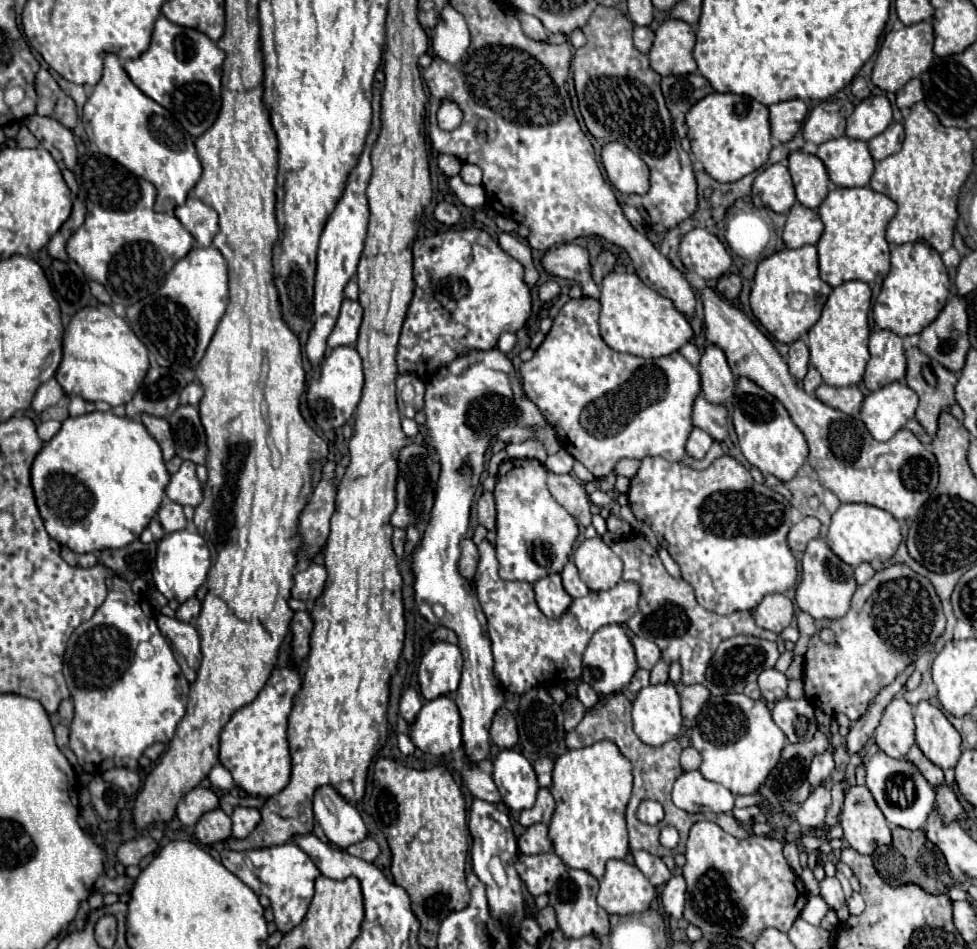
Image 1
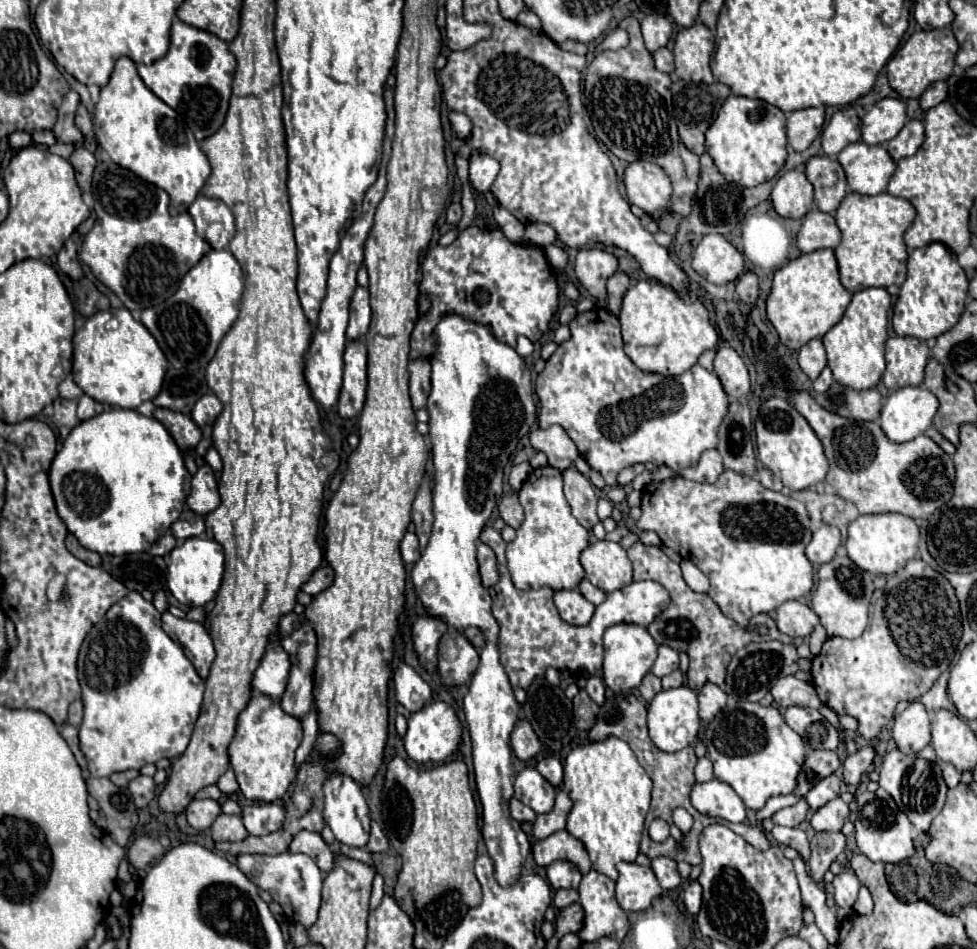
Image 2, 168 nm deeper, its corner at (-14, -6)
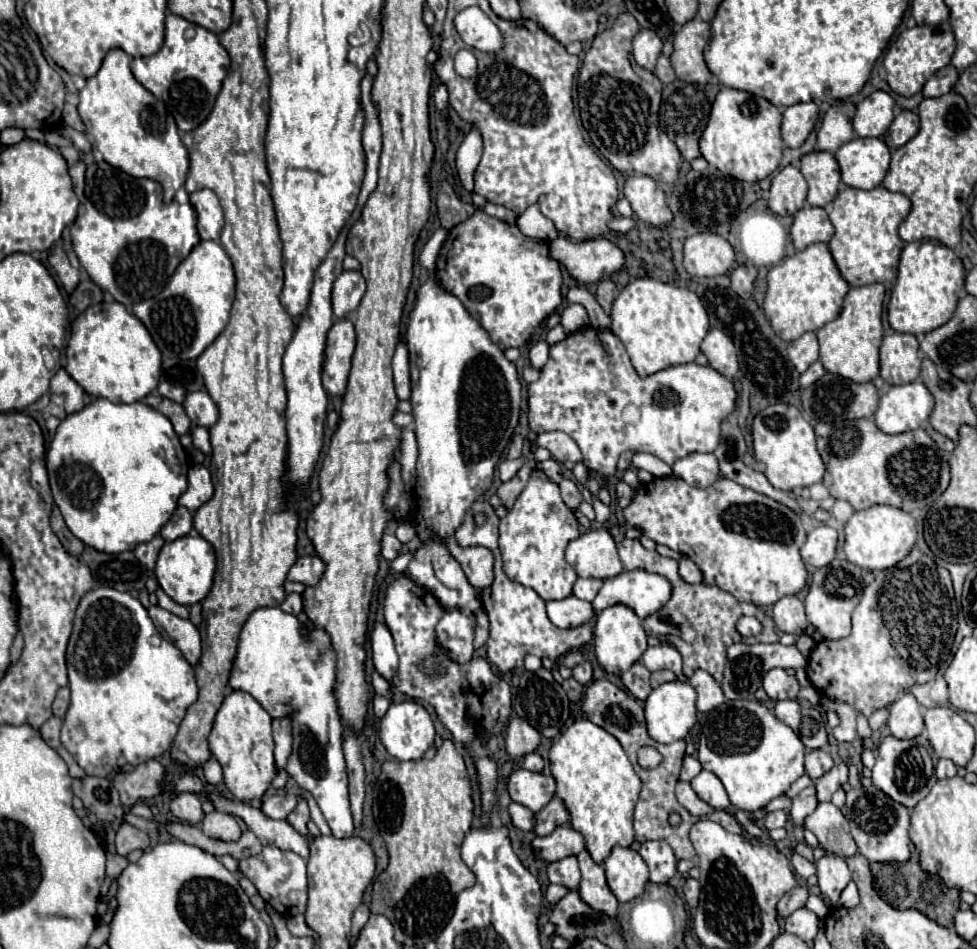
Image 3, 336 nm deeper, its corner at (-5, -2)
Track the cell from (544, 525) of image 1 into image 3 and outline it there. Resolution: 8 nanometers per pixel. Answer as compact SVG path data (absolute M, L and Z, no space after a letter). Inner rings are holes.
M535 469L527 487L517 497L513 509L501 519L499 549L503 557L503 571L511 581L535 589L545 601L565 599L571 595L577 573L565 561L569 541L579 537L579 523L565 507L559 485L553 483L541 469Z

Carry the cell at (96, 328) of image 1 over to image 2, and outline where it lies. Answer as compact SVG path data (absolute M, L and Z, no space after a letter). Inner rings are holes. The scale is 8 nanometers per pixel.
M126 307L97 312L74 335L74 381L100 403L136 409L144 401L152 401L162 389L166 365L168 361L156 339L140 321L134 321Z

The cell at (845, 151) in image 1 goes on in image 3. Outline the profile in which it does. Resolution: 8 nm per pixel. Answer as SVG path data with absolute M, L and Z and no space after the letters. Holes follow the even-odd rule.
M855 137L843 143L835 159L841 167L841 181L855 189L875 189L889 169L889 147L883 139Z

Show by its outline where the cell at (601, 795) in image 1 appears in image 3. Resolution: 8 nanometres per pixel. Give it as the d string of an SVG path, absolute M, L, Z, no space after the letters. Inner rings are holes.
M575 721L549 749L551 773L557 781L555 795L569 811L569 823L585 837L585 847L597 865L609 857L615 845L633 843L633 809L641 791L641 779L633 771L621 743L605 729L589 721Z

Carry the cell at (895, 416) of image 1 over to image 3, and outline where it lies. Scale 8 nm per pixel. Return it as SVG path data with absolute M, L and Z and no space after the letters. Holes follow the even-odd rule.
M921 381L893 385L875 411L875 425L883 433L905 433L919 429L933 411L933 395Z

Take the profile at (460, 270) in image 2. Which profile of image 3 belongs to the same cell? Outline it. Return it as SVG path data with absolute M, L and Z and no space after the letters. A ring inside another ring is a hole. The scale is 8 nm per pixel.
M477 209L467 221L459 223L449 231L447 241L443 243L437 257L437 279L441 287L463 303L463 307L475 317L491 341L501 349L521 347L527 343L531 333L539 323L561 305L561 269L555 259L549 257L549 243L541 239L525 237L517 225L507 225Z

